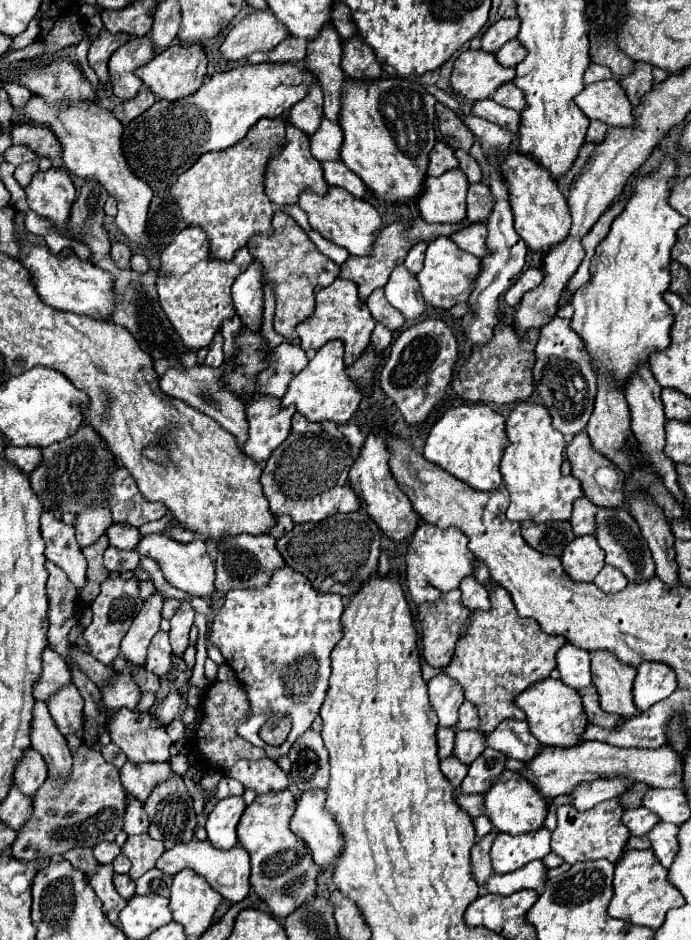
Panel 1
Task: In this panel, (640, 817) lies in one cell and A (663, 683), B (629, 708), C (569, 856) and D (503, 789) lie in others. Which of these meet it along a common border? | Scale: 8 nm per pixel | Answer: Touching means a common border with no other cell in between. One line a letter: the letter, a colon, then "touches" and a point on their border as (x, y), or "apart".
A: apart
B: apart
C: touches (625, 824)
D: apart

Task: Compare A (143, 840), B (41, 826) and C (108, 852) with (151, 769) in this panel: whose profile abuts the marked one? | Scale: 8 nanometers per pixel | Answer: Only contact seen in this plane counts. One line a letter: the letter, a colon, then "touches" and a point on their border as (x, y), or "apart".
A: apart
B: touches (121, 782)
C: apart

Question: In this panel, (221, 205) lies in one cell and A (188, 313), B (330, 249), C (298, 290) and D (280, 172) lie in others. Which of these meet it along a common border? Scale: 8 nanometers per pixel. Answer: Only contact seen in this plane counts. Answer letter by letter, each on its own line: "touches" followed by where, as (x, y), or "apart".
A: touches (209, 244)
B: apart
C: touches (265, 231)
D: touches (267, 165)

